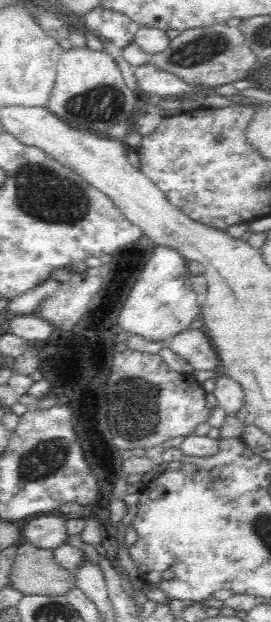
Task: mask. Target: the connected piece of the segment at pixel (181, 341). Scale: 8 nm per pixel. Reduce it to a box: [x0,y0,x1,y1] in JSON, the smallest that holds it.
[167,328,219,372]

